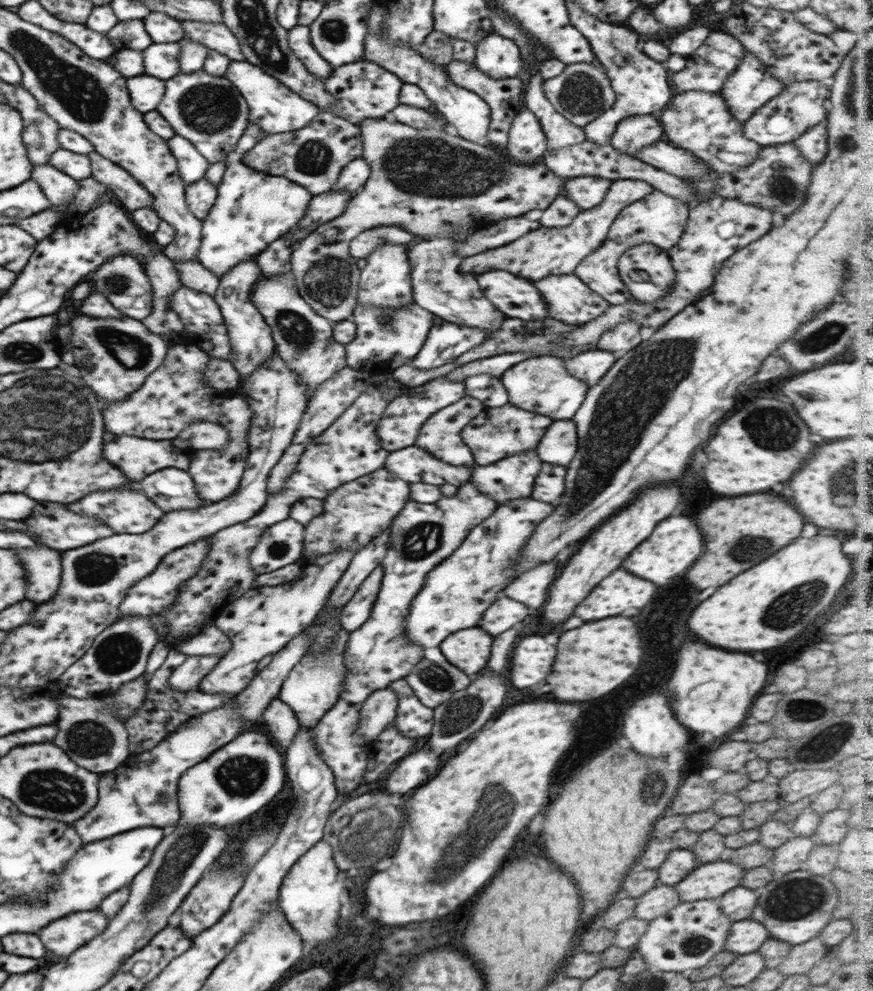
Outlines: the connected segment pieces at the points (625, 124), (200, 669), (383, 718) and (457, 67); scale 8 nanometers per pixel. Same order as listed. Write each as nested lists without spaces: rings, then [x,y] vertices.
[[[650,114],[621,120],[609,142],[617,152],[636,156],[637,152],[658,142],[663,133],[661,122]]]
[[[187,656],[183,663],[174,667],[168,679],[170,687],[178,692],[197,689],[200,680],[204,679],[220,660],[221,658],[214,658],[214,656]]]
[[[381,689],[368,696],[359,712],[358,735],[364,736],[363,739],[373,747],[384,729],[395,720],[397,706],[398,695],[392,689]]]
[[[454,60],[446,68],[449,79],[462,88],[480,95],[491,110],[522,110],[525,108],[520,77],[494,80],[480,72],[474,62]]]

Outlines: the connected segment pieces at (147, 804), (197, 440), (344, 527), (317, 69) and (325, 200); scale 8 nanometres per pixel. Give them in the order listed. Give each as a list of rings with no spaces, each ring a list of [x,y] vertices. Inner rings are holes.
[[[235,697],[226,702],[226,708],[216,708],[182,724],[152,750],[130,754],[126,762],[112,772],[99,773],[100,798],[96,806],[84,818],[72,823],[81,840],[95,843],[96,840],[116,836],[118,832],[140,827],[173,829],[181,817],[177,798],[179,777],[234,740],[240,732],[244,732],[244,728],[250,727],[250,721],[242,722],[236,718],[234,708],[237,704],[234,700]]]
[[[196,421],[186,425],[176,437],[185,440],[197,451],[223,449],[230,440],[229,436],[229,432],[218,423]]]
[[[382,466],[380,469],[335,488],[323,499],[324,516],[313,518],[305,525],[303,557],[330,554],[351,548],[356,552],[368,546],[374,536],[389,528],[393,518],[404,508],[410,494],[410,484]]]
[[[296,25],[287,31],[287,39],[292,52],[297,55],[303,62],[303,65],[308,68],[316,78],[325,81],[333,73],[334,67],[315,51],[310,40],[309,26]]]
[[[329,191],[313,197],[308,204],[306,215],[300,221],[300,227],[308,227],[312,234],[318,225],[327,224],[340,216],[351,198],[354,198],[354,195],[348,195],[344,191]]]

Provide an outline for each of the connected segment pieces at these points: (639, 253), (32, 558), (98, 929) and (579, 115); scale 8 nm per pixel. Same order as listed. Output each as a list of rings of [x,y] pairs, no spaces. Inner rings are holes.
[[[654,244],[628,248],[618,259],[617,267],[633,298],[645,303],[659,301],[676,283],[676,273],[669,254]]]
[[[42,546],[18,550],[18,552],[20,552],[20,560],[24,560],[24,570],[28,580],[26,600],[40,604],[53,599],[61,581],[60,554],[56,550]]]
[[[99,908],[84,912],[73,912],[66,918],[48,924],[40,932],[40,940],[46,950],[54,952],[56,956],[66,958],[77,948],[104,932],[108,926],[108,918]]]
[[[592,62],[567,65],[558,76],[543,82],[543,91],[556,112],[578,127],[586,127],[588,123],[602,116],[616,100],[605,67],[602,64],[596,66]]]

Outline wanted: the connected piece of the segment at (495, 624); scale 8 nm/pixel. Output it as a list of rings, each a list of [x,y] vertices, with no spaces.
[[[502,598],[496,600],[488,612],[484,612],[482,616],[482,628],[488,632],[488,634],[500,634],[508,628],[512,628],[514,624],[522,622],[526,616],[530,614],[530,610],[520,604],[520,602],[514,602],[510,598]]]

